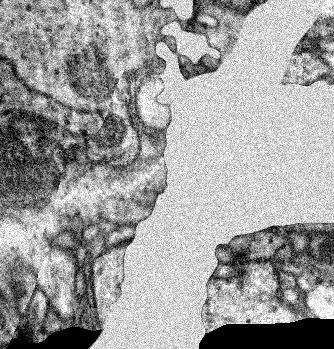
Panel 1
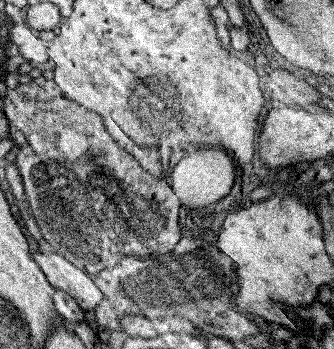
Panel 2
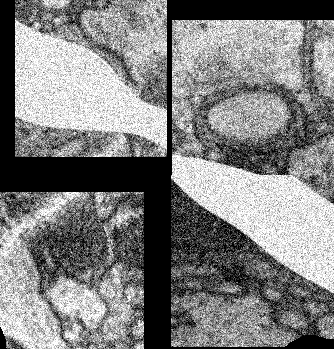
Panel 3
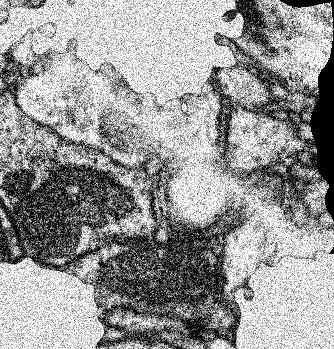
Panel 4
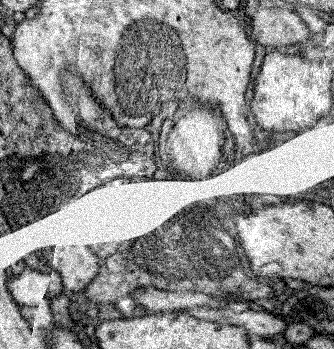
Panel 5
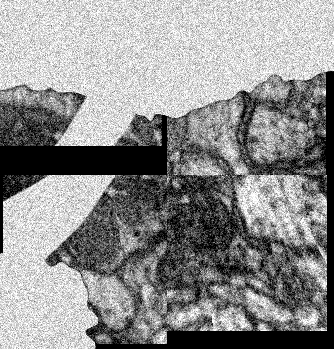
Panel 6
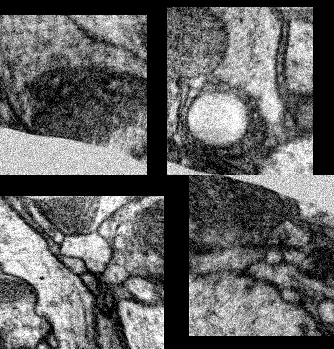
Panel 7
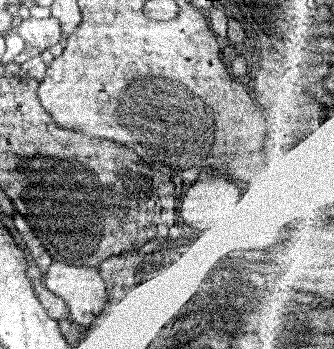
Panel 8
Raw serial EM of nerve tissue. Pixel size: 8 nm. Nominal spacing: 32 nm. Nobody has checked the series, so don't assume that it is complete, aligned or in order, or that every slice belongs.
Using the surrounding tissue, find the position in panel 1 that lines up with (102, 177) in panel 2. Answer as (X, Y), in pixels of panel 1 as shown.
(23, 118)

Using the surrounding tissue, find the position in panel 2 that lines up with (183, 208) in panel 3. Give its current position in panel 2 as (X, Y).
(160, 270)

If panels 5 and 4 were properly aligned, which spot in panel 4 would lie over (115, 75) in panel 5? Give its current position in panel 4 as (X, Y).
(100, 132)

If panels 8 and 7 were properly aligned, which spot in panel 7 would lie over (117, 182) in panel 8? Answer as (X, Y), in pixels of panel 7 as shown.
(124, 85)

